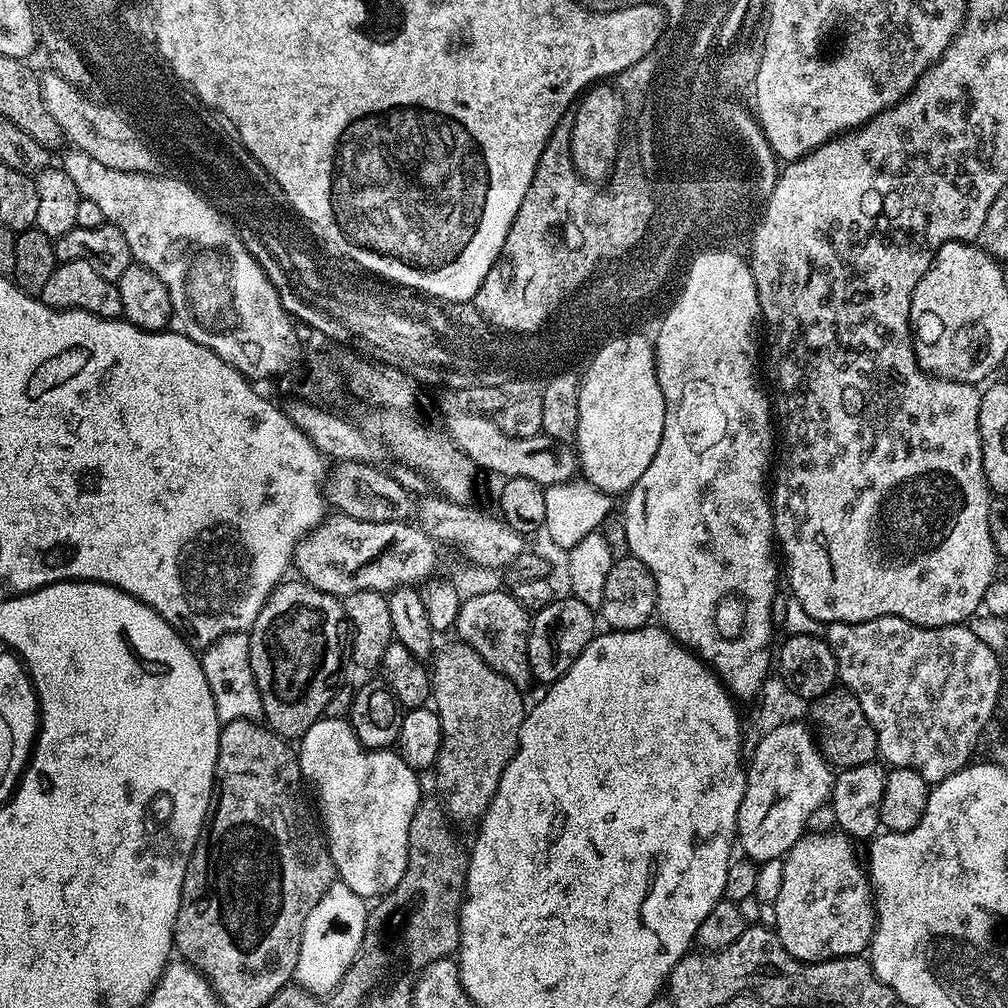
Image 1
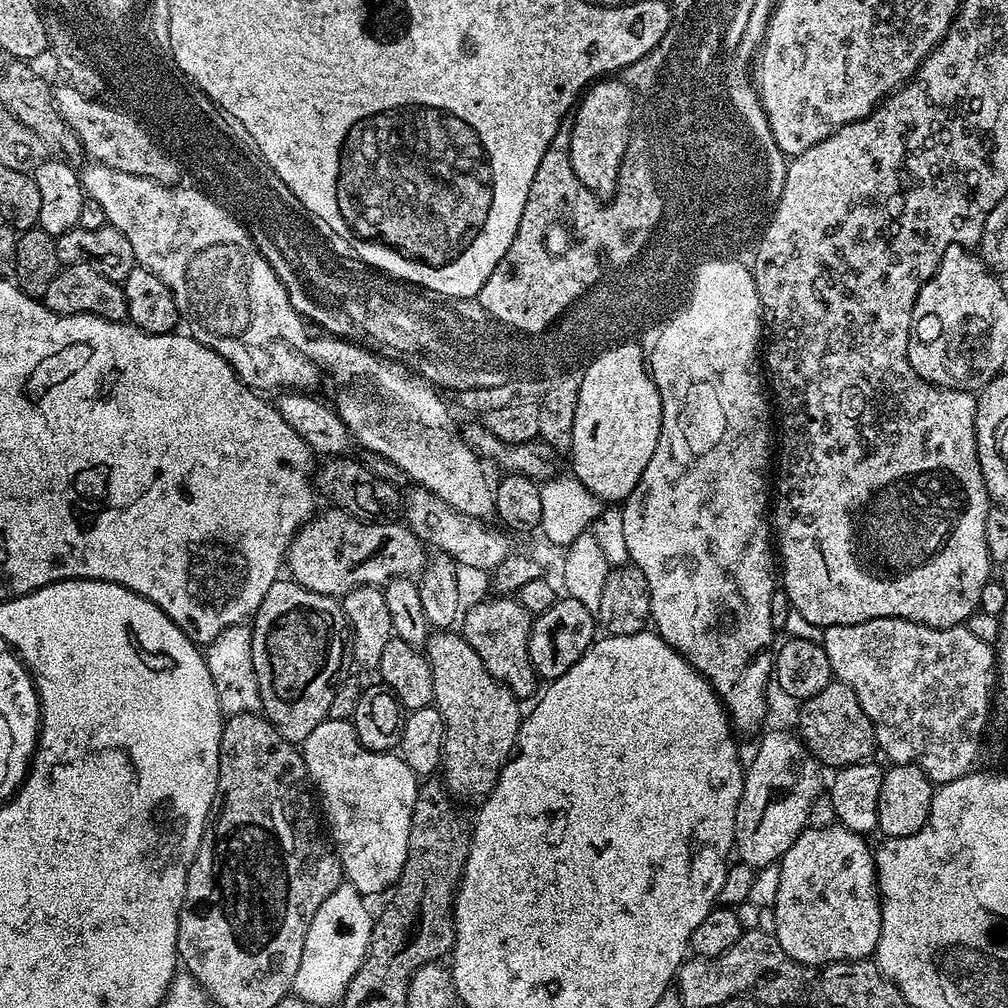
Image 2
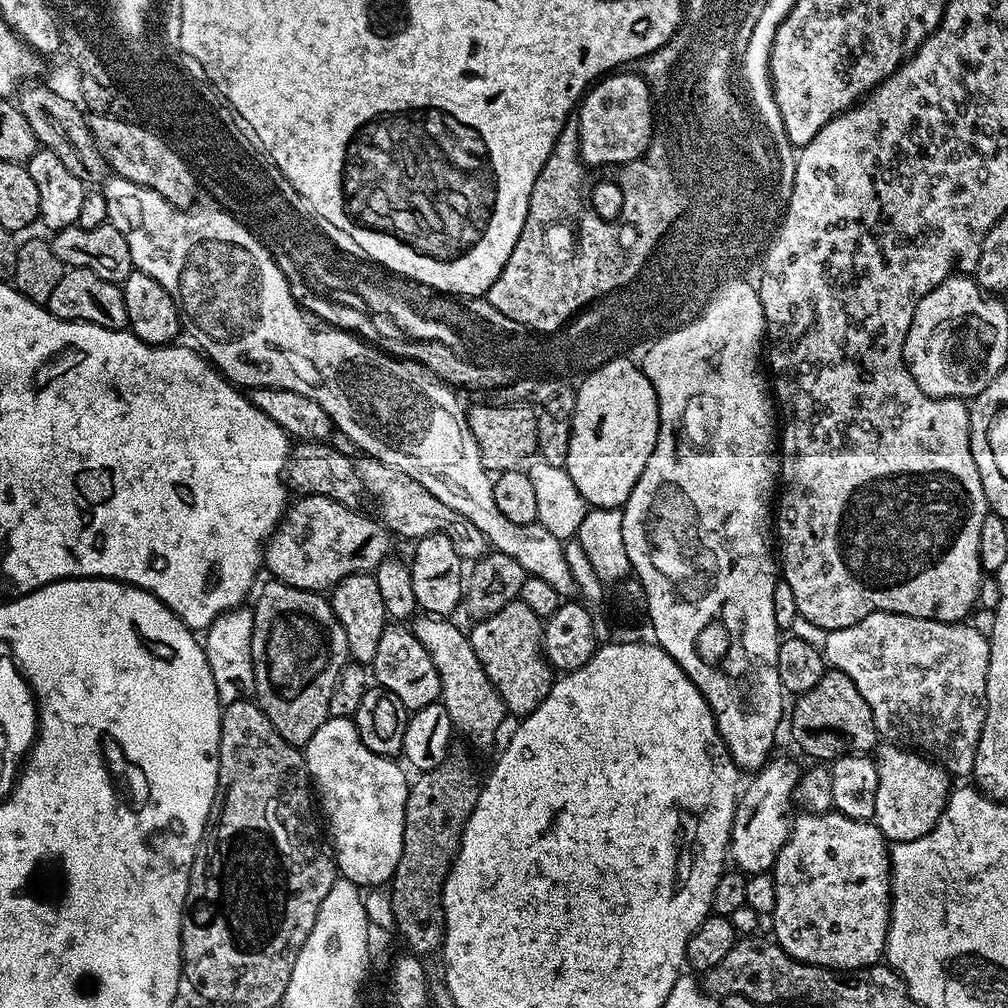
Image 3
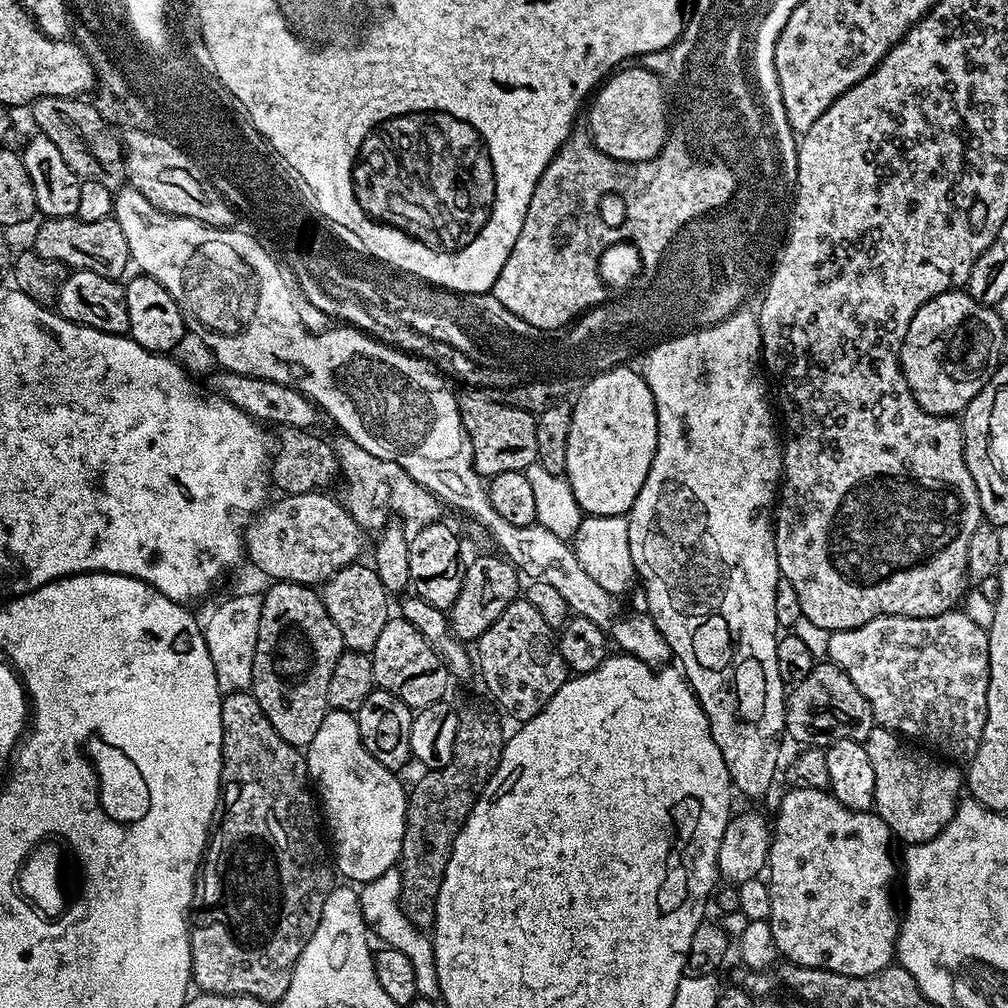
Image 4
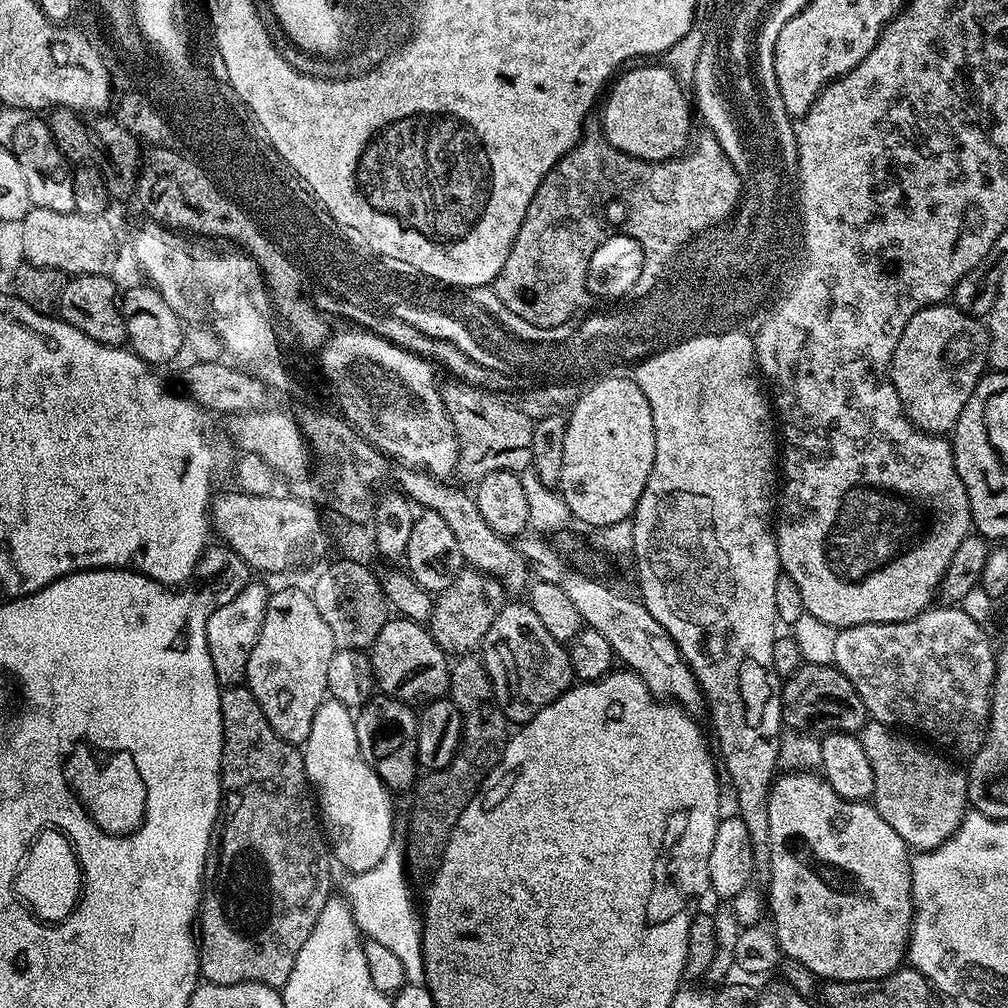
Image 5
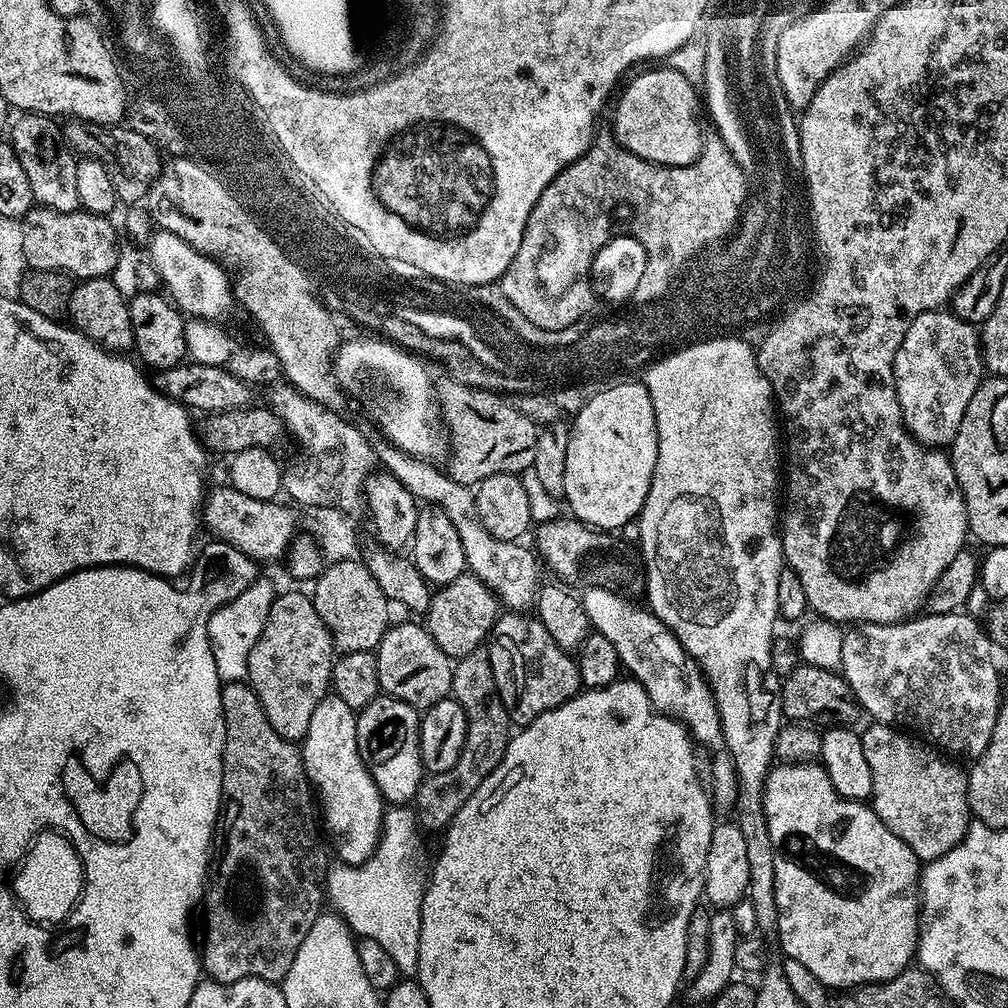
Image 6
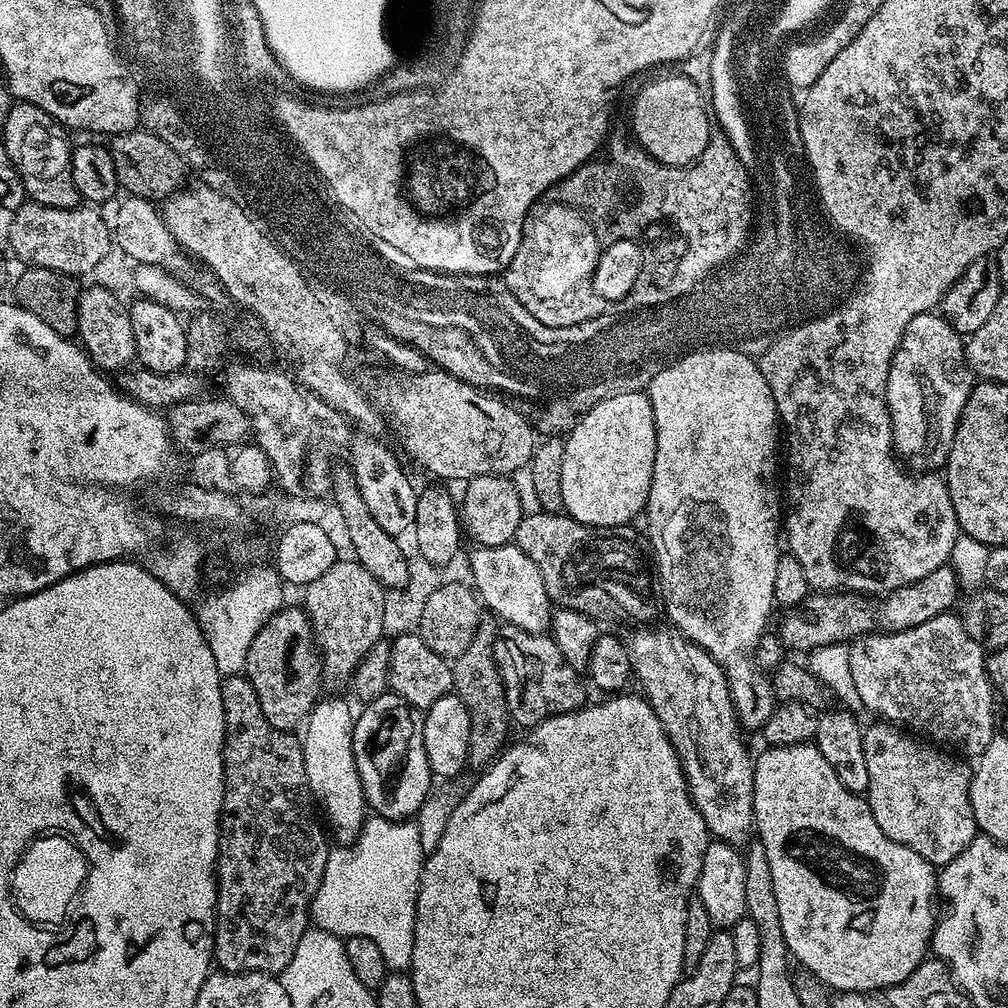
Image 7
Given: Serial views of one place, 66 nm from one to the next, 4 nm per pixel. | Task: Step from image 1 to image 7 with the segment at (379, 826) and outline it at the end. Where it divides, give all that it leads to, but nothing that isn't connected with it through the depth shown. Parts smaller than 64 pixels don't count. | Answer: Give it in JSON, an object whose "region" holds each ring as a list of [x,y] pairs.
{"region":[[[324,698],[312,707],[302,728],[306,782],[312,791],[313,801],[318,802],[323,815],[324,812],[328,815],[331,835],[334,840],[336,835],[335,843],[340,846],[348,846],[355,841],[366,819],[366,801],[352,745],[353,723],[354,712],[348,709],[346,701]]]}

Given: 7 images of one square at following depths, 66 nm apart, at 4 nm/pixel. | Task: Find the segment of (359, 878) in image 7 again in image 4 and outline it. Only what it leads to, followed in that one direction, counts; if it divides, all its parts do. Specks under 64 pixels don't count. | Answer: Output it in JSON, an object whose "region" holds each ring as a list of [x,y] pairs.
{"region":[[[393,870],[374,878],[359,889],[360,905],[364,911],[364,923],[369,925],[371,931],[389,948],[402,950],[406,958],[410,958],[410,966],[414,966],[417,997],[426,1000],[439,1001],[441,999],[438,986],[438,972],[434,966],[434,950],[432,937],[427,931],[415,928],[410,918],[400,905],[400,874]]]}

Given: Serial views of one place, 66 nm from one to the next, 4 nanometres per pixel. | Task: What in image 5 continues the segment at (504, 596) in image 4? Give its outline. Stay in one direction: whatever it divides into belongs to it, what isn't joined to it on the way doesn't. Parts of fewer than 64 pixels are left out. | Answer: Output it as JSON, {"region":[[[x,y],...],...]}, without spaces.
{"region":[[[468,566],[457,574],[455,582],[446,591],[435,597],[430,631],[434,642],[438,642],[442,651],[459,658],[465,654],[475,653],[483,645],[486,630],[490,630],[496,614],[503,610],[506,603],[505,589],[499,586],[493,587],[491,600],[488,597],[487,583],[489,584],[489,581],[484,573]]]}

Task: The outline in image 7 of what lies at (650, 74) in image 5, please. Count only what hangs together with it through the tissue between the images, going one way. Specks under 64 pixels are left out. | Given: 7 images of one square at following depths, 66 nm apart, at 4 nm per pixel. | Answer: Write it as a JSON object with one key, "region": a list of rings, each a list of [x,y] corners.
{"region":[[[681,74],[664,76],[644,85],[630,111],[630,130],[637,144],[668,166],[687,167],[696,162],[709,142],[711,127],[703,89]]]}

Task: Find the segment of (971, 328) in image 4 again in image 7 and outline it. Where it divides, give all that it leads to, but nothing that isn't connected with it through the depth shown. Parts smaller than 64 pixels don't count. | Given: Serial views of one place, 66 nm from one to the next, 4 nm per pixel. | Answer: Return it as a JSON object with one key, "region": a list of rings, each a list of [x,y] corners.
{"region":[[[935,311],[915,316],[902,334],[902,342],[896,347],[886,378],[886,402],[892,423],[892,447],[896,449],[901,461],[907,462],[916,470],[940,470],[947,465],[956,427],[973,387],[974,373],[968,363],[965,337],[955,332],[943,315]]]}

